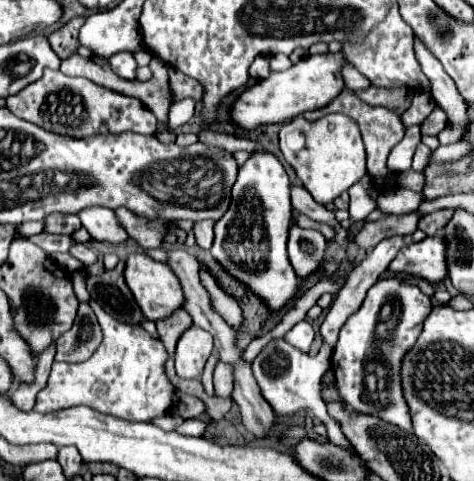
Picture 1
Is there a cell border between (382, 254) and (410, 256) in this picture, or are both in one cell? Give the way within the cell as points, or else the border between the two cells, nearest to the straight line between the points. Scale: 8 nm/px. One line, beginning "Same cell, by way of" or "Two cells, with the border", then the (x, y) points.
Two cells, with the border (387, 275), (389, 263), (398, 256), (402, 248), (411, 246), (413, 243), (420, 243), (428, 236)

